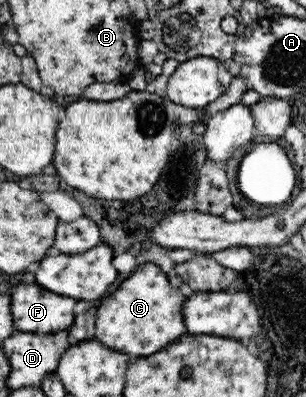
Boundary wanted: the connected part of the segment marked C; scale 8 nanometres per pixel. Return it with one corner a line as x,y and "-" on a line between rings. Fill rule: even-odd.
155,263
139,265
129,279
125,279
117,291
102,298
97,308
95,337
103,346
123,351
127,355
147,357
151,353
163,351
171,341
187,333
183,323
183,303
185,295
173,289
169,277

